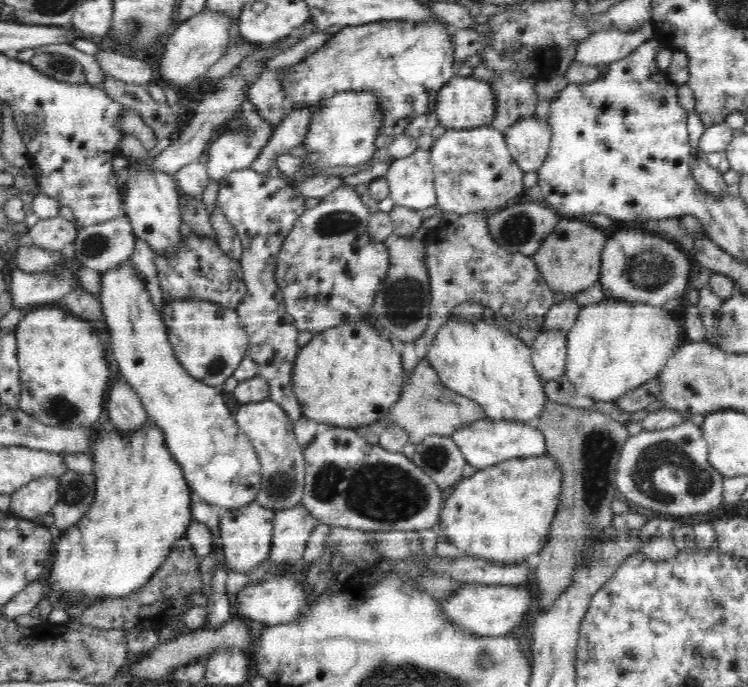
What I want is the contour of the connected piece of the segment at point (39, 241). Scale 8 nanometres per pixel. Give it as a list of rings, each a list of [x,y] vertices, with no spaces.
[[[63,217],[40,219],[32,228],[28,229],[32,244],[49,251],[66,251],[74,242],[77,228],[75,223]]]

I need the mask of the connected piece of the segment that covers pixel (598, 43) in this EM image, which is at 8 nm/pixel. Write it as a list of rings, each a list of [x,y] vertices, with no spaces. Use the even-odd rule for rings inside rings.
[[[644,24],[642,28],[630,32],[618,28],[602,30],[578,45],[573,63],[599,67],[610,65],[623,60],[644,42],[654,38],[654,28],[650,24]]]

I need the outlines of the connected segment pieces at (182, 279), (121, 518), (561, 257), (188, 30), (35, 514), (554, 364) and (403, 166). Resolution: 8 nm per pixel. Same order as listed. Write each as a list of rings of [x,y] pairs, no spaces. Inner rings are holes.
[[[193,233],[190,236],[181,236],[176,254],[164,256],[161,252],[152,251],[164,301],[196,298],[196,300],[208,300],[236,310],[238,304],[244,300],[246,285],[241,266],[238,260],[224,254],[216,239]]]
[[[151,421],[147,422],[146,426],[141,429],[128,431],[127,433],[122,433],[122,431],[118,431],[116,428],[110,431],[102,431],[101,433],[96,432],[96,438],[91,446],[91,458],[94,461],[92,474],[96,478],[95,500],[88,512],[80,519],[80,522],[61,532],[60,537],[54,542],[54,552],[56,553],[54,554],[54,561],[52,562],[50,576],[47,581],[50,594],[53,598],[63,598],[64,596],[70,596],[72,599],[79,598],[87,606],[90,603],[102,600],[102,597],[121,597],[133,593],[141,586],[144,586],[151,579],[151,576],[159,570],[160,565],[168,558],[168,555],[173,550],[173,545],[179,539],[185,538],[186,530],[192,524],[192,508],[195,498],[195,495],[186,483],[181,467],[165,443],[164,431],[152,424]]]
[[[561,216],[554,232],[546,237],[536,254],[533,254],[538,271],[550,290],[573,296],[599,282],[601,254],[608,235],[609,232],[602,228],[588,225],[588,219],[585,217]]]
[[[204,9],[203,12],[181,22],[180,26],[168,36],[168,41],[166,41],[166,44],[164,45],[164,54],[161,55],[160,64],[158,64],[162,80],[164,80],[163,84],[166,84],[167,86],[178,84],[180,87],[183,87],[189,85],[193,80],[204,77],[207,71],[221,59],[225,52],[227,52],[232,26],[233,18],[226,14],[209,12],[208,9]]]
[[[44,476],[22,486],[11,495],[9,513],[22,520],[39,521],[59,502],[60,480]]]
[[[539,330],[531,348],[534,370],[542,381],[556,380],[565,374],[567,333],[561,330]]]
[[[418,148],[411,155],[393,159],[385,176],[389,194],[379,202],[380,211],[389,214],[394,206],[410,210],[437,208],[435,176],[430,150]]]

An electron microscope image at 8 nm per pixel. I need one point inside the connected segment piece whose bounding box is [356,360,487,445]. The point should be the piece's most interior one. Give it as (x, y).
(426, 407)

